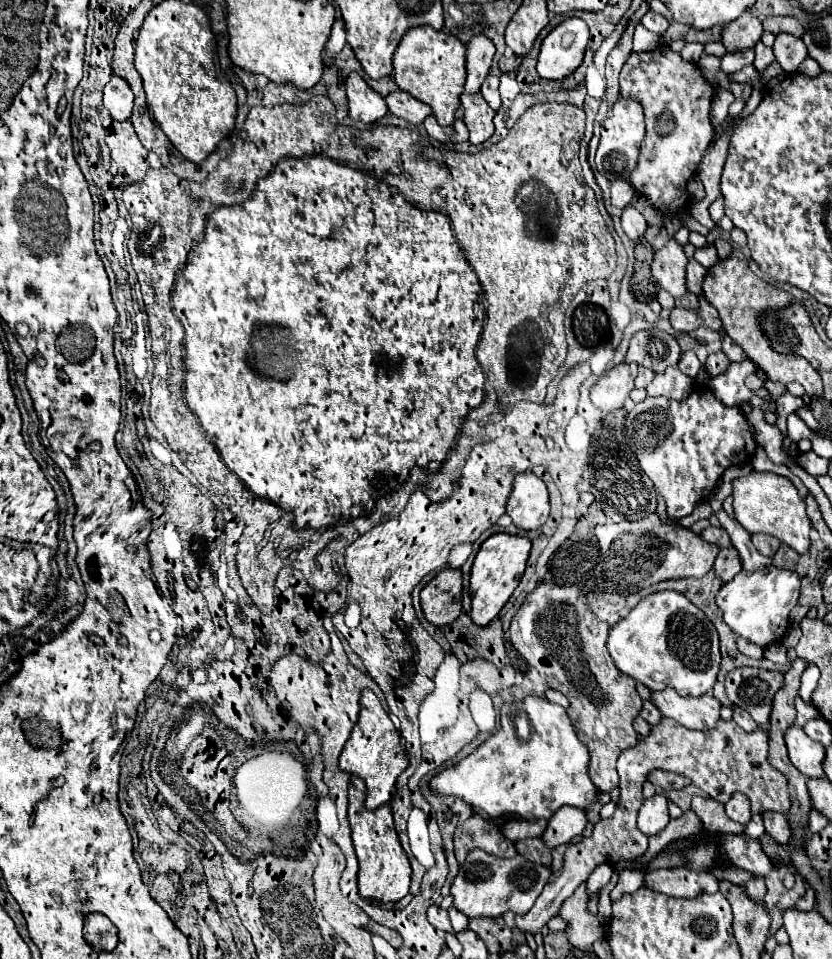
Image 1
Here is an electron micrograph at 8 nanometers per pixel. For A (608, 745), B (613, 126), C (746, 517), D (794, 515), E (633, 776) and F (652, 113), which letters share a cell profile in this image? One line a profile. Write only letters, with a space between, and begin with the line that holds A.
A
B
C D
E
F

